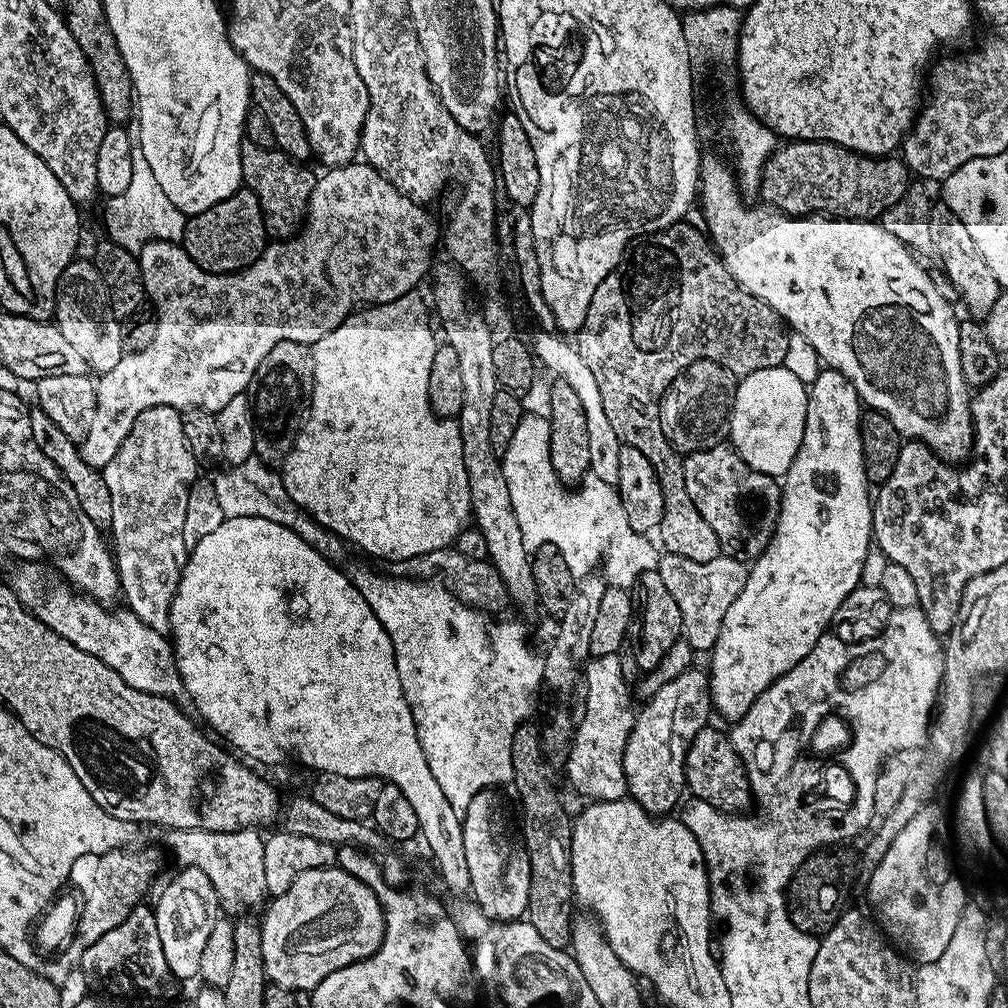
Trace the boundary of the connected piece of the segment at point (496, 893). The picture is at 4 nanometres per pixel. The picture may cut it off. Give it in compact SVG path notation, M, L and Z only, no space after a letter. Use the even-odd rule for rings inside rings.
M484 789L476 794L462 813L461 824L473 899L492 920L510 921L521 919L527 913L530 864L528 853L510 834L498 793Z

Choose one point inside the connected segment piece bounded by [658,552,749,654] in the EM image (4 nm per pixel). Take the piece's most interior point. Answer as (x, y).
(704, 591)

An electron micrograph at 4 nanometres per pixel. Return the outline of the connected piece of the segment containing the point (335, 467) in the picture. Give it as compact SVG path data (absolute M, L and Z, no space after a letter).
M409 294L402 298L394 298L394 302L386 302L385 304L374 304L371 306L361 307L359 310L347 316L344 322L337 326L334 330L330 330L330 334L323 336L317 344L311 345L312 357L314 358L314 386L312 387L312 399L306 419L303 421L298 438L294 442L294 446L290 450L290 454L285 458L282 465L282 475L284 485L290 494L290 498L294 498L294 502L298 502L298 506L302 510L309 512L316 521L329 532L339 536L341 540L349 545L357 544L364 552L369 552L372 556L377 556L383 562L391 562L394 560L405 560L406 558L414 558L422 552L433 552L434 550L442 550L457 543L458 537L464 531L470 520L470 501L468 499L468 479L466 478L466 470L464 469L464 459L462 458L462 438L460 437L460 426L455 419L445 418L436 415L436 411L430 406L430 362L434 362L434 350L438 343L438 336L432 333L432 328L428 325L428 316L430 320L430 308L427 303L424 304L419 300L419 295Z

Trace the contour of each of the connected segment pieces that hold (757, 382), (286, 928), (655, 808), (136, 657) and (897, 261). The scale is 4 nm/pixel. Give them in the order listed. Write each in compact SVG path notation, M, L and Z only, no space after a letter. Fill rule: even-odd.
M784 367L754 370L737 383L736 396L732 400L732 419L730 421L730 444L736 453L751 468L767 476L782 478L790 470L790 462L802 446L802 434L806 426L806 402L808 390L805 384L798 382L794 374Z
M338 866L298 874L290 890L271 903L260 924L262 958L264 973L279 988L307 993L334 970L372 956L384 940L386 921L379 898L366 882Z
M693 666L686 669L678 678L666 682L662 690L658 690L650 697L647 697L644 709L635 713L632 721L632 733L626 742L624 751L624 773L628 783L628 796L642 806L651 816L660 818L668 812L676 803L681 803L680 795L685 795L686 785L684 783L684 759L688 753L690 742L698 730L709 723L708 712L713 711L712 697L708 694L708 673L698 670Z
M25 560L15 567L10 579L12 593L47 628L78 646L78 650L86 650L86 654L110 666L110 670L117 672L126 686L134 686L134 690L175 701L185 695L172 641L165 633L146 626L142 618L127 610L107 612L104 609L107 607L101 601L93 600L91 596L77 590L55 567L47 563Z
M716 156L710 157L709 160L707 157L701 163L698 204L704 207L705 225L703 224L703 227L716 251L720 254L721 264L732 275L734 282L738 282L740 288L754 294L754 298L766 301L783 318L785 325L795 335L806 338L806 342L810 342L810 346L814 346L814 350L827 367L838 370L852 383L854 390L860 395L861 401L871 411L886 414L886 418L890 418L890 422L894 422L901 437L920 441L931 452L936 453L941 460L965 461L972 451L972 405L970 403L970 385L964 381L960 351L958 350L960 320L949 300L942 298L942 294L938 294L938 290L934 290L934 282L930 282L926 268L923 268L908 253L910 250L905 241L894 238L894 234L890 234L890 230L883 228L876 220L841 220L823 214L787 216L786 213L778 212L774 208L761 206L759 203L757 203L758 205L752 204L756 202L749 202L740 195L740 190L736 187L733 169L725 161L724 164Z

